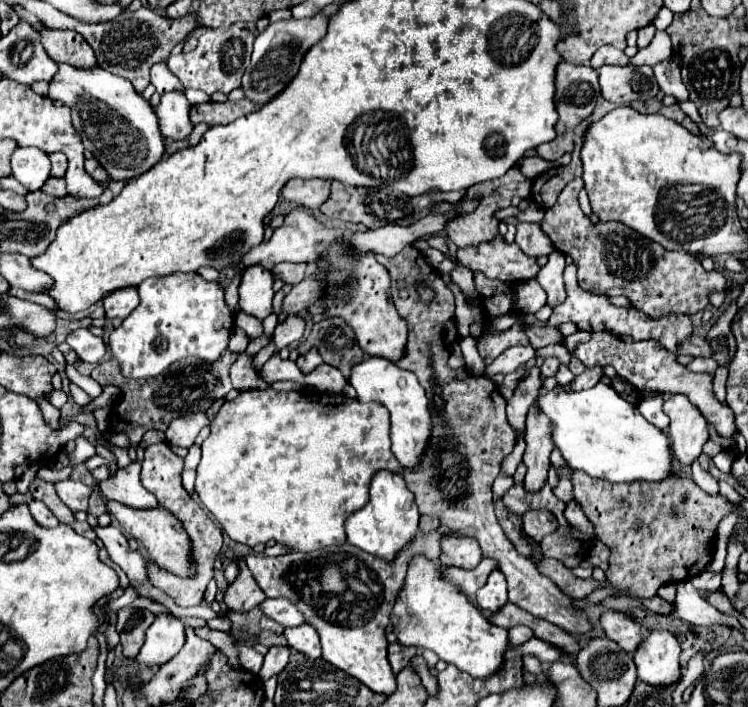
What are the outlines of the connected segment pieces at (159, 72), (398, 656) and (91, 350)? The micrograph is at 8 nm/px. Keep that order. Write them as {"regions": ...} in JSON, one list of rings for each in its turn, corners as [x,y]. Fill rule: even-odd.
{"regions":[[[[154,64],[150,70],[150,80],[158,94],[164,94],[164,90],[184,90],[180,80],[168,70],[166,64]]],[[[400,642],[390,644],[388,646],[388,660],[390,660],[390,666],[392,666],[394,674],[398,674],[404,666],[408,666],[414,654],[416,654],[414,646],[404,646]]],[[[74,330],[68,334],[66,344],[78,354],[78,358],[82,362],[90,362],[90,364],[98,364],[104,358],[106,352],[106,344],[100,336],[90,334],[88,330]]]]}

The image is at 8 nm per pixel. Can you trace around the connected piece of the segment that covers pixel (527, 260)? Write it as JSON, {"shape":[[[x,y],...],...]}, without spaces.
{"shape":[[[502,234],[480,246],[458,248],[456,260],[472,272],[482,272],[486,278],[500,282],[518,282],[534,278],[540,272],[536,258],[522,254],[522,250],[518,250],[514,242],[508,244]]]}

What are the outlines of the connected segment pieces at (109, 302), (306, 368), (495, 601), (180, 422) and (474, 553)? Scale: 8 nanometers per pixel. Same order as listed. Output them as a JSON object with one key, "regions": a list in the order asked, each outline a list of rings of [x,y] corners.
{"regions":[[[[118,288],[110,292],[102,302],[108,318],[126,318],[126,314],[130,314],[138,306],[138,290]]],[[[308,352],[308,354],[304,354],[304,356],[300,356],[298,360],[296,360],[296,364],[298,364],[298,368],[302,370],[302,372],[310,372],[310,370],[314,370],[318,364],[322,364],[323,359],[318,356],[318,354],[312,354],[312,352]]],[[[492,570],[486,584],[476,592],[476,602],[480,608],[488,612],[496,612],[502,604],[506,604],[508,592],[506,592],[506,580],[500,570]]],[[[196,412],[196,414],[184,416],[184,418],[176,418],[166,430],[166,440],[170,444],[190,448],[194,444],[194,438],[198,436],[198,432],[206,424],[208,424],[208,418],[204,416],[204,412]]],[[[446,536],[440,542],[442,554],[440,554],[440,564],[442,566],[460,566],[460,568],[474,568],[480,558],[482,550],[476,542],[476,538],[468,536]]]]}

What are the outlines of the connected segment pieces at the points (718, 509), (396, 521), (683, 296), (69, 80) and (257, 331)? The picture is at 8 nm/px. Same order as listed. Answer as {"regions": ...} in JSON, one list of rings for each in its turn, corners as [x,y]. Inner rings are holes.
{"regions":[[[[574,472],[572,484],[574,500],[594,524],[596,538],[608,544],[612,552],[610,568],[606,570],[610,586],[594,590],[586,598],[588,604],[598,604],[610,596],[612,590],[628,590],[632,596],[652,598],[662,584],[688,580],[692,566],[698,564],[698,572],[704,572],[712,560],[716,526],[720,518],[732,510],[724,496],[710,496],[690,478],[678,474],[662,482],[636,480],[612,484]]],[[[380,470],[372,478],[370,486],[370,502],[356,514],[346,520],[346,536],[352,546],[382,558],[384,562],[394,562],[398,552],[410,544],[418,534],[418,508],[414,502],[414,494],[406,488],[406,482],[400,474],[392,474],[388,470]]],[[[574,178],[562,190],[558,202],[546,210],[542,230],[560,252],[570,254],[578,266],[578,284],[582,290],[606,296],[626,296],[636,310],[642,310],[650,318],[662,318],[666,314],[694,316],[710,304],[710,292],[726,290],[722,272],[706,272],[702,264],[688,254],[670,252],[620,222],[592,224],[580,210],[578,192],[580,178]]],[[[58,64],[58,74],[50,80],[48,96],[70,108],[72,126],[82,138],[84,148],[92,152],[112,180],[140,176],[164,154],[164,138],[158,130],[158,118],[148,100],[138,96],[128,80],[110,74],[100,66],[76,68]]],[[[238,312],[238,314],[236,314],[236,326],[242,328],[250,338],[262,336],[262,320],[258,320],[258,318],[250,316],[250,314]]]]}

